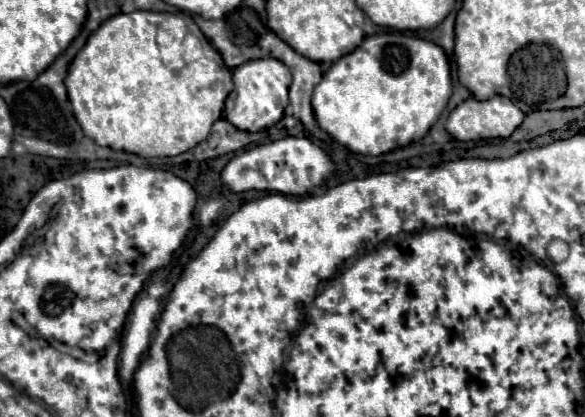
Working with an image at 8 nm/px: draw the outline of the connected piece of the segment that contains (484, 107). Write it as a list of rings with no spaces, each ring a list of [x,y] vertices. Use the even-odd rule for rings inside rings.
[[[493,96],[485,102],[469,98],[449,114],[445,128],[453,138],[463,140],[463,142],[485,140],[485,138],[509,138],[513,134],[513,130],[523,122],[523,116],[525,114],[505,96]]]

